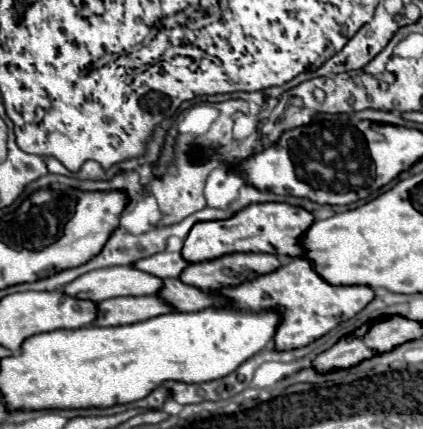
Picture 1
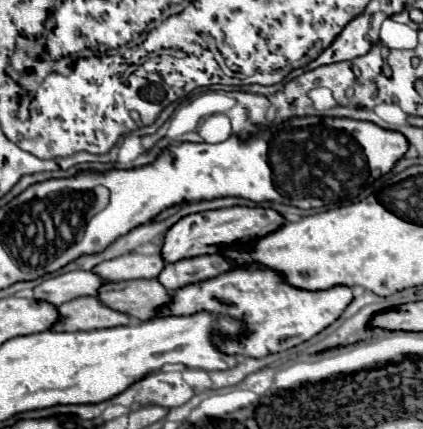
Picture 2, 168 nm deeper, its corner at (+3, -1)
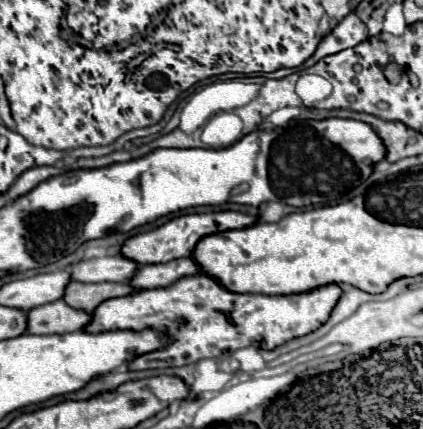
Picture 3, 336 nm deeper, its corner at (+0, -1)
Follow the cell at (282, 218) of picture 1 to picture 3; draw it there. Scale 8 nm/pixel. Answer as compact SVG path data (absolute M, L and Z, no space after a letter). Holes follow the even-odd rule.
M224 210L224 212L204 212L204 214L184 214L178 218L168 220L166 224L150 230L150 232L142 232L136 236L130 236L128 240L122 242L122 256L128 260L134 260L138 264L158 264L158 262L170 262L176 258L184 258L190 256L196 242L208 234L216 234L216 232L224 232L224 230L236 230L236 228L246 228L250 224L254 224L256 218L242 214L242 212L232 212L232 210Z

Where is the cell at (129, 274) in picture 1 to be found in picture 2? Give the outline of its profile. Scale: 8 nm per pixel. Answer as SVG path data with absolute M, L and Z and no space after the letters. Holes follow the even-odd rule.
M75 270L75 272L67 272L67 274L53 276L49 280L43 280L33 292L35 292L35 298L61 306L81 296L99 296L99 288L103 284L107 284L107 280L103 280L95 272Z

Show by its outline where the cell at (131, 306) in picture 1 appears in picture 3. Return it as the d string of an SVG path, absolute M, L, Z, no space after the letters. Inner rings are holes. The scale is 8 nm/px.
M64 300L36 306L26 314L28 334L64 334L82 330L90 322L90 314L64 306Z

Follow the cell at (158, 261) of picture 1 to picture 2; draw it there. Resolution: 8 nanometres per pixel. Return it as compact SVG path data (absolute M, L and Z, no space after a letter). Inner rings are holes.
M125 254L97 264L93 272L101 274L101 278L109 282L121 282L121 280L137 280L137 278L157 278L163 268L165 262L161 254L153 254L153 256Z

